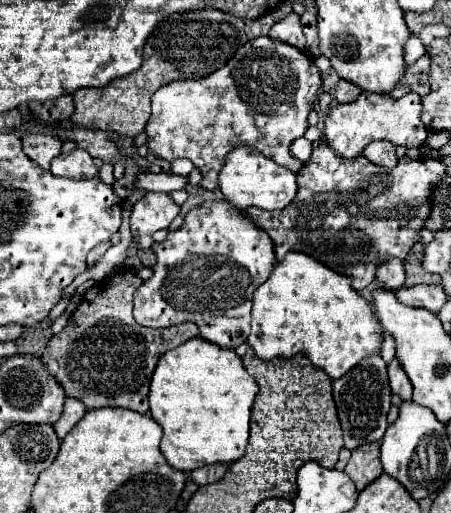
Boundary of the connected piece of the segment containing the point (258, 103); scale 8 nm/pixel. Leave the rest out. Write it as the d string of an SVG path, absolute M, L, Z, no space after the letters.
M265 36L253 38L213 76L177 80L153 94L153 112L145 128L149 150L169 162L189 158L203 172L201 186L205 190L217 188L225 156L239 146L251 146L291 172L299 172L303 162L291 156L289 146L309 126L307 114L319 88L319 70L305 52Z

